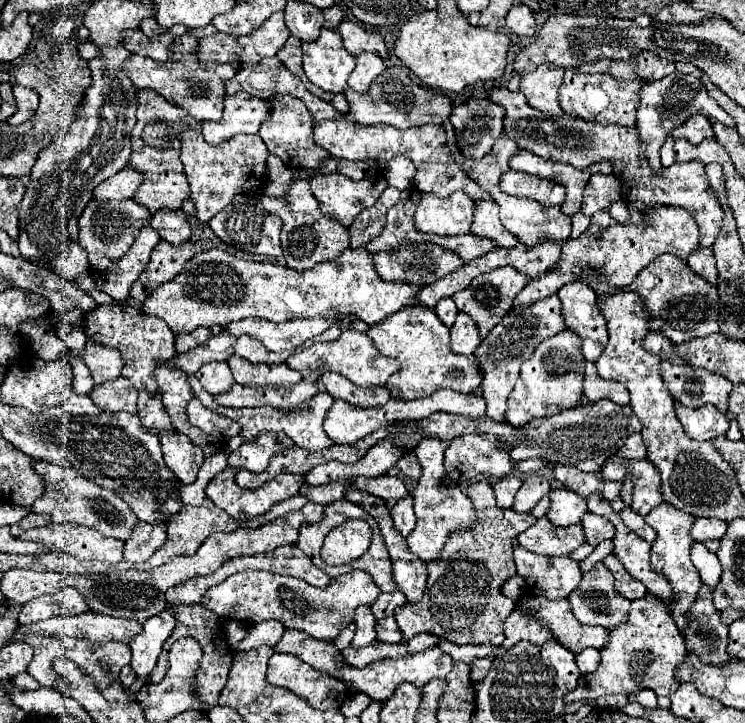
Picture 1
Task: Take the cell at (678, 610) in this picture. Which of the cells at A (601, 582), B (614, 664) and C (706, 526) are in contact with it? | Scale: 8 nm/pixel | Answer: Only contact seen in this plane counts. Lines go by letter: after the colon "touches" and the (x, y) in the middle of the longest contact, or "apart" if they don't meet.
A: apart
B: touches (673, 618)
C: touches (690, 530)

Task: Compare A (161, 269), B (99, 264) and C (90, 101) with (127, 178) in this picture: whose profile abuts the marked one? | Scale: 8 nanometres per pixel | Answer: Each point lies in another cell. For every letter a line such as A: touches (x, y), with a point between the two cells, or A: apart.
A: apart
B: touches (112, 199)
C: touches (107, 178)

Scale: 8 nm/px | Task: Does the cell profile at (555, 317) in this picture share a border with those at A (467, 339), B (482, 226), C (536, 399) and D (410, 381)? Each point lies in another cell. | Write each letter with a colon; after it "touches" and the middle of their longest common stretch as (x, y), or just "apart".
A: touches (476, 348)
B: apart
C: touches (522, 364)
D: touches (482, 376)

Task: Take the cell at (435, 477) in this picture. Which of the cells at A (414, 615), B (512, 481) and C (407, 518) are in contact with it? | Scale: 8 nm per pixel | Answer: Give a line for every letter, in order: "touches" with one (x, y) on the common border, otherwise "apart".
A: touches (459, 530)
B: apart
C: touches (414, 513)

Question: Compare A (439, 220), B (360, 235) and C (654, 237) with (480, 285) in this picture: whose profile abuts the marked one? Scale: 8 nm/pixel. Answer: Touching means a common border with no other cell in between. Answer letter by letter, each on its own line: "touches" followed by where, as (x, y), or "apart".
A: apart
B: apart
C: touches (519, 292)

